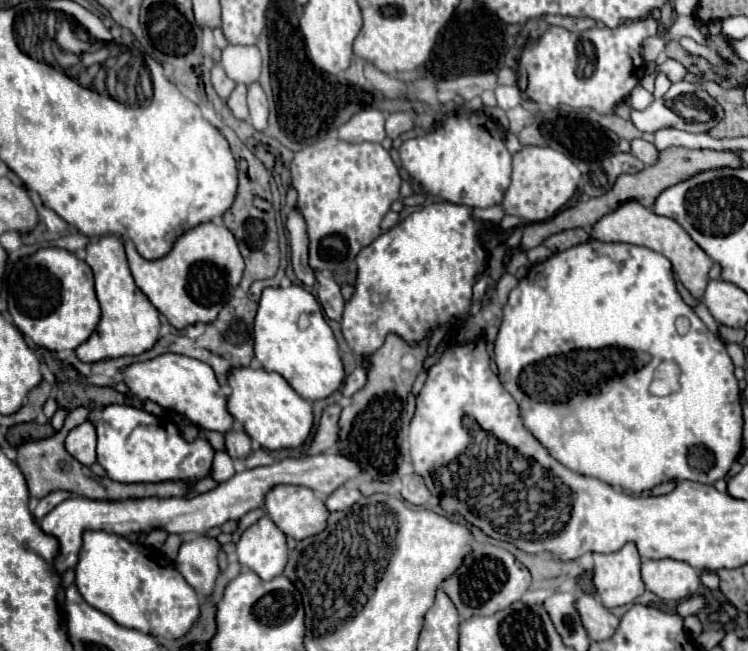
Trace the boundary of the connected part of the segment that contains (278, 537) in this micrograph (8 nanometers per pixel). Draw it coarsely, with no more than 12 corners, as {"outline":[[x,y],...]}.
{"outline":[[264,516],[240,536],[244,568],[262,580],[282,574],[286,534]]}

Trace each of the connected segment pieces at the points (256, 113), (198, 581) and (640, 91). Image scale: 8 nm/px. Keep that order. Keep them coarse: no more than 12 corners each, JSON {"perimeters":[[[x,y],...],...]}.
{"perimeters":[[[258,82],[248,84],[250,122],[268,124],[268,100]],[[216,538],[184,542],[176,568],[198,596],[218,576]],[[640,84],[630,94],[630,106],[644,110],[654,102]]]}

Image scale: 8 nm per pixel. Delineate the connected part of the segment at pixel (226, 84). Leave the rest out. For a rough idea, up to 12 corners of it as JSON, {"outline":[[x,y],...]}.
{"outline":[[220,64],[212,66],[212,86],[220,98],[228,98],[236,82]]}

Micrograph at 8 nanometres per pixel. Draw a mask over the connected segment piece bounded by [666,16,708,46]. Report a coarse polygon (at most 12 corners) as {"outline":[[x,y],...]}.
{"outline":[[678,16],[666,38],[690,36],[698,44],[708,44],[688,16]]}

